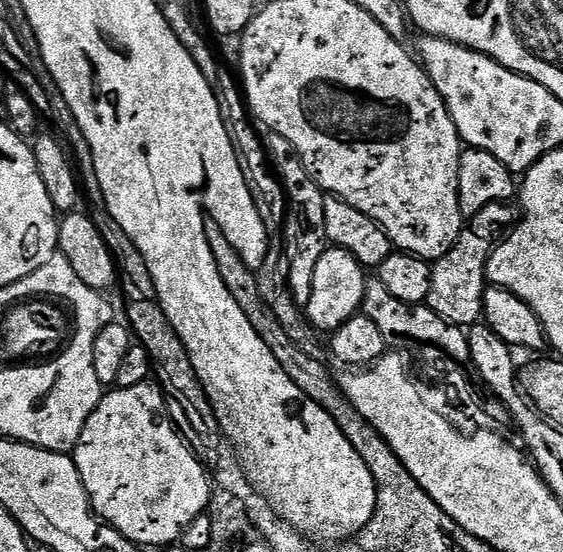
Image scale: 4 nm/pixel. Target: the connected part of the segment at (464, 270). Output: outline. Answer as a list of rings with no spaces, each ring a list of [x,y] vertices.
[[[466,228],[457,238],[456,244],[444,256],[435,259],[431,265],[433,282],[426,304],[437,315],[464,328],[473,327],[481,321],[483,292],[488,288],[487,260],[490,258],[491,249],[490,240],[474,234],[470,228]]]

